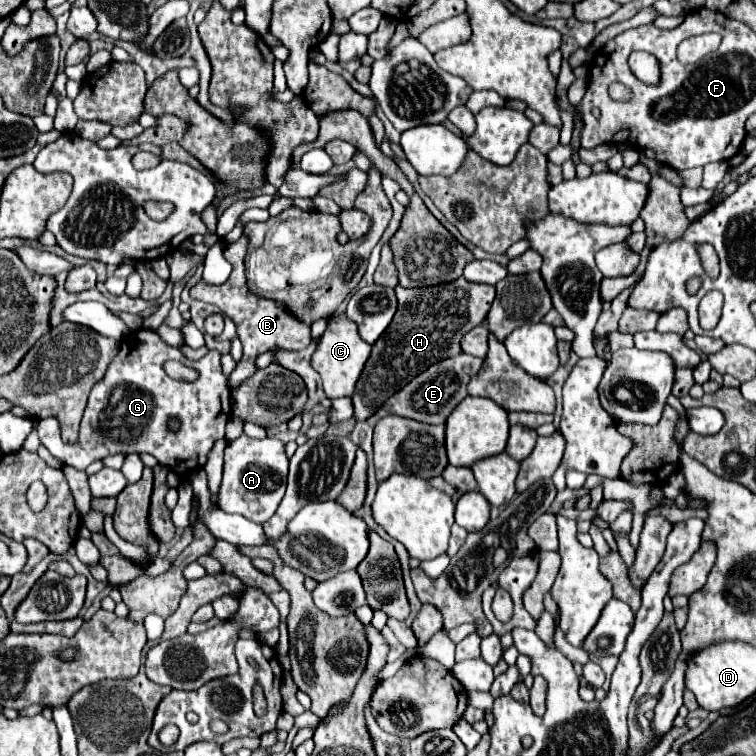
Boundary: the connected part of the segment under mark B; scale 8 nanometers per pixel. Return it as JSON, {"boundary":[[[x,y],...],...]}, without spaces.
{"boundary":[[[242,234],[240,240],[236,240],[236,242],[232,242],[224,248],[224,258],[232,264],[232,274],[224,284],[210,286],[206,282],[198,282],[190,290],[192,298],[204,300],[208,304],[214,304],[214,306],[222,308],[222,312],[236,324],[236,332],[238,332],[238,338],[242,340],[244,354],[240,358],[238,366],[234,368],[234,372],[230,374],[230,388],[236,388],[238,384],[242,384],[246,378],[250,378],[258,370],[256,368],[256,358],[262,352],[268,352],[274,346],[280,346],[284,350],[302,350],[312,342],[310,326],[306,322],[300,322],[300,318],[296,318],[296,314],[288,314],[288,310],[284,310],[284,306],[280,306],[280,302],[272,302],[268,298],[254,296],[248,290],[246,274],[244,274],[244,258],[246,258],[248,242],[250,242],[250,238],[246,234]]]}

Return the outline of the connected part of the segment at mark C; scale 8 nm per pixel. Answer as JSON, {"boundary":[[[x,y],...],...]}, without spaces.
{"boundary":[[[342,314],[340,318],[330,318],[328,328],[312,356],[312,366],[322,376],[324,392],[330,400],[354,394],[356,382],[362,374],[362,368],[364,368],[368,356],[370,356],[370,346],[360,338],[356,326],[346,318],[346,314]]]}

